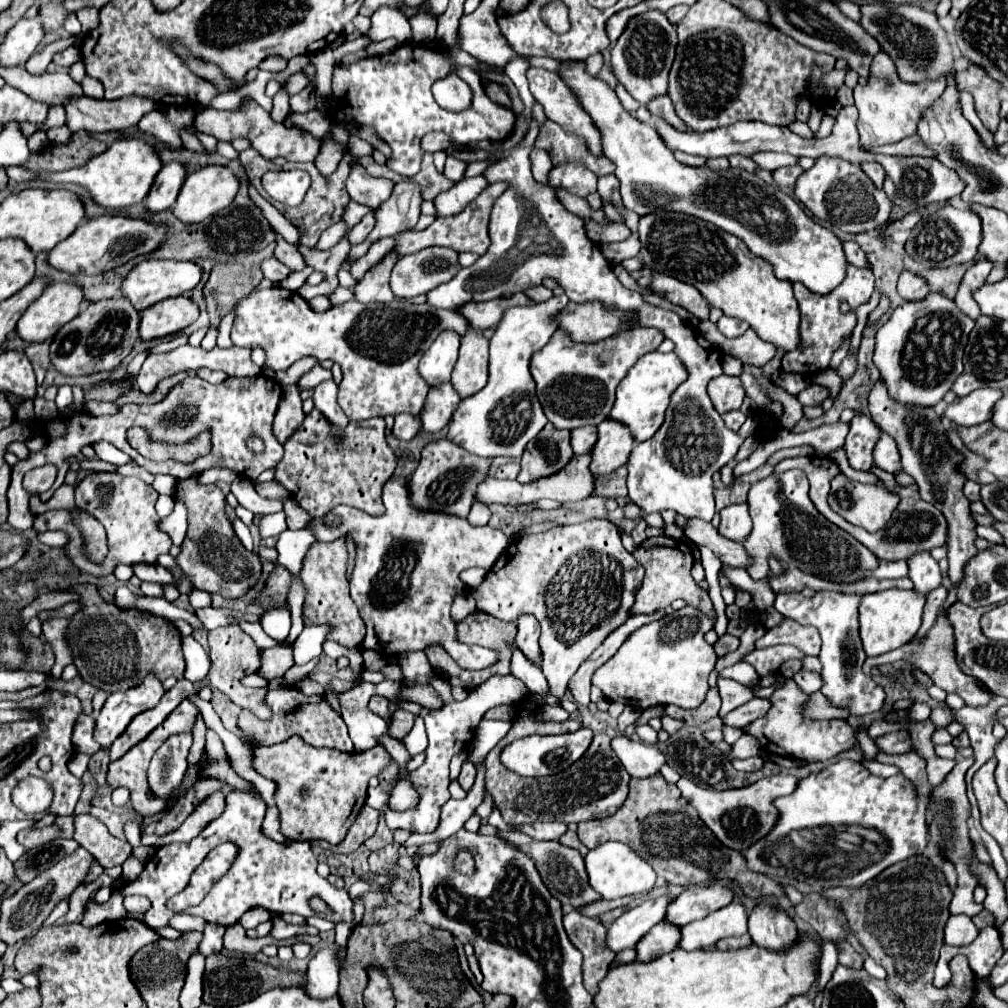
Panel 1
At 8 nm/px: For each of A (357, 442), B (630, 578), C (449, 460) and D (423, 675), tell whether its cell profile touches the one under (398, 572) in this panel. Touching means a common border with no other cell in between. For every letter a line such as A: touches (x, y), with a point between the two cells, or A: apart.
A: touches (365, 510)
B: touches (498, 557)
C: touches (429, 509)
D: touches (408, 650)

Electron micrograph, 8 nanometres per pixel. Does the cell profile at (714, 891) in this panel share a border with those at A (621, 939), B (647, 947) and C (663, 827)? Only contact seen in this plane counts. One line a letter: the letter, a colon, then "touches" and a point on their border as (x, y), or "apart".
A: touches (667, 908)
B: touches (672, 923)
C: touches (697, 883)

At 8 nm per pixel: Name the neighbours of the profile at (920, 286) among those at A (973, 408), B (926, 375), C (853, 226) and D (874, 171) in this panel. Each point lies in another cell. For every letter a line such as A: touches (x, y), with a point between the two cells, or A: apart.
A: apart
B: touches (916, 299)
C: apart
D: apart

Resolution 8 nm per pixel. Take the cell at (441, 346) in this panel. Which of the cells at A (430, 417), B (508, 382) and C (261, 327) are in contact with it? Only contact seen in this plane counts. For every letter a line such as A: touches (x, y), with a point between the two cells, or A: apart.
A: touches (439, 384)
B: apart
C: touches (437, 336)

